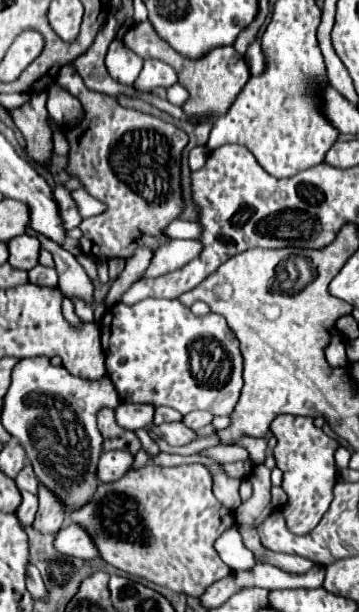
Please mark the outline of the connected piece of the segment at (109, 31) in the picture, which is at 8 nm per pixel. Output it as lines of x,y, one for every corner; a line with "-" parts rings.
111,17
103,25
103,29
97,33
93,45
81,57
77,57
73,61
73,65
81,73
87,89
105,93
105,95
113,95
113,97
117,93
125,93
125,89
127,89
127,85
113,81
113,77
109,77
107,67
105,67
105,53
107,53
109,43
115,37
117,37
117,21
115,21
115,17

